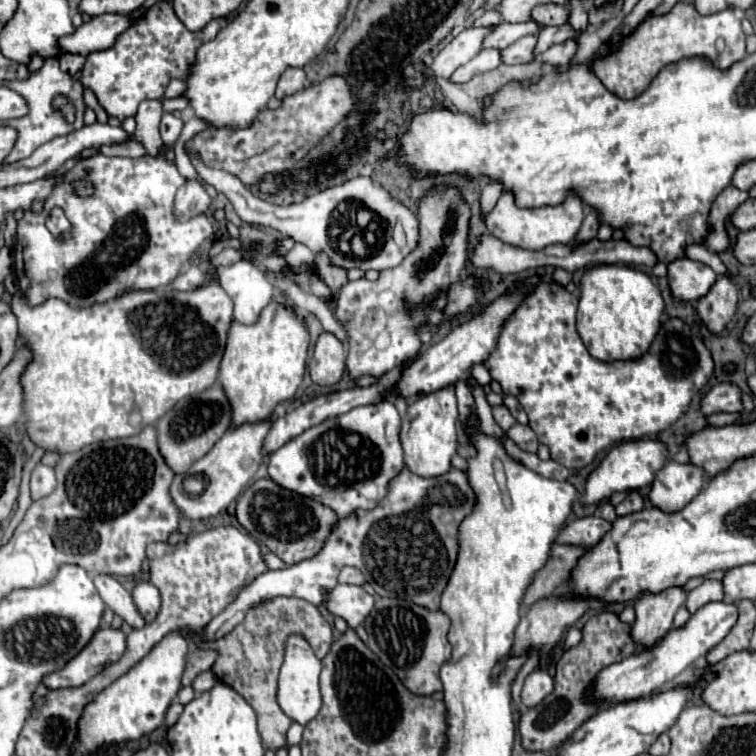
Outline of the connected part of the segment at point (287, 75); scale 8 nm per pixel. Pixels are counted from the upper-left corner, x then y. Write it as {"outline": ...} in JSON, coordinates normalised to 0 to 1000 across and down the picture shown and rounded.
{"outline":[[[384,89],[373,97],[370,107],[368,107],[368,115],[365,115],[365,131],[376,131],[381,126],[389,126],[394,120],[399,120],[405,115],[405,97],[402,91],[394,91],[394,89]]]}

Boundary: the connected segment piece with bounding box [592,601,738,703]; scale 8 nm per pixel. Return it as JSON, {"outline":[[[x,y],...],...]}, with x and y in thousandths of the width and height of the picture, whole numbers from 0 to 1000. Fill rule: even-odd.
{"outline":[[[942,795],[926,803],[905,829],[886,832],[868,853],[854,856],[833,869],[828,869],[820,877],[812,877],[802,885],[796,885],[788,896],[783,925],[786,927],[831,927],[831,925],[854,925],[862,922],[870,914],[886,911],[902,890],[907,890],[913,882],[926,877],[944,853],[950,853],[966,832],[976,821],[976,800],[974,798],[958,798],[958,795]]]}

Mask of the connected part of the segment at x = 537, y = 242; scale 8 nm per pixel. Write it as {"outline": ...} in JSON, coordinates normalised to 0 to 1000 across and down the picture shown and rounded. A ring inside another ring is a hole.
{"outline":[[[667,253],[656,269],[656,274],[646,282],[643,287],[643,298],[648,303],[648,308],[659,316],[664,316],[667,321],[690,327],[690,329],[720,329],[725,324],[733,321],[754,321],[772,290],[772,269],[765,261],[765,255],[751,255],[751,261],[735,271],[735,274],[712,274],[712,276],[690,276],[683,271],[677,253]]]}

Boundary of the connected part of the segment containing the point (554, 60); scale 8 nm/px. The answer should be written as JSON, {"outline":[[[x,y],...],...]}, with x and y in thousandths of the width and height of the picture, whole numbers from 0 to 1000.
{"outline":[[[754,52],[754,54],[746,54],[746,57],[730,60],[722,70],[717,70],[717,81],[725,83],[725,86],[733,86],[733,89],[754,86],[754,81],[762,73],[762,67],[765,67],[765,60]]]}

